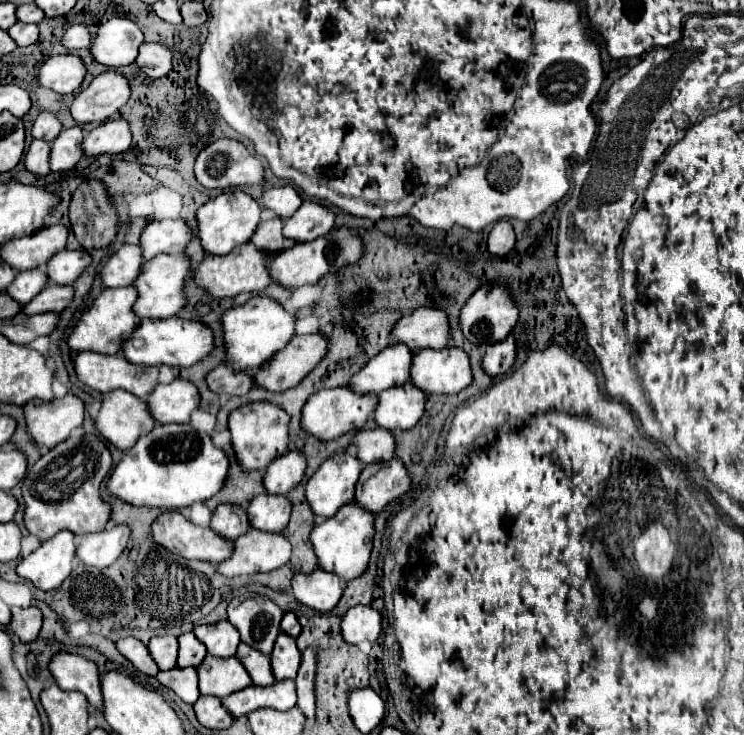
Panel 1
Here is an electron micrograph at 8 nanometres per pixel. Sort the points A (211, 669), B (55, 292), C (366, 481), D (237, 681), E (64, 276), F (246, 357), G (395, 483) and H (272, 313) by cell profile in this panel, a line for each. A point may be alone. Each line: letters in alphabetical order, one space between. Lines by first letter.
A D
B
C G
E
F H

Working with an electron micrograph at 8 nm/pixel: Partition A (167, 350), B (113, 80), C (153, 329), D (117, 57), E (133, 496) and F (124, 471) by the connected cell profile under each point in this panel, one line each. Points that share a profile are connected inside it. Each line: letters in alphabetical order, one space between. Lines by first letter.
A C
B
D
E F

